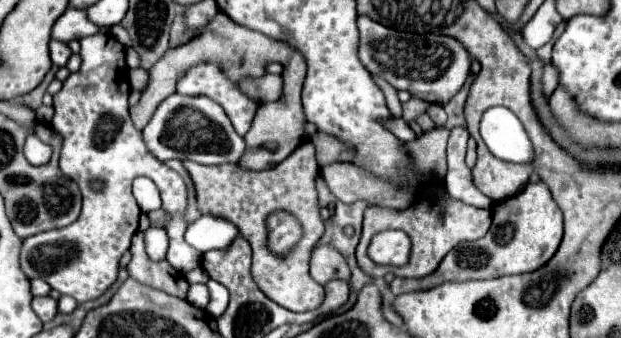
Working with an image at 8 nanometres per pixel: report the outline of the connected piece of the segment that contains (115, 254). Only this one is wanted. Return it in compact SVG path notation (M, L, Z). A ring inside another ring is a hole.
M95 34L81 40L79 54L83 58L79 72L71 74L63 82L63 90L53 96L55 116L51 126L63 136L61 170L79 184L83 210L79 220L65 228L25 238L21 248L21 268L29 278L43 278L53 290L69 294L83 304L101 296L117 280L119 260L139 228L139 206L131 194L131 182L135 176L149 176L157 184L163 210L171 216L167 222L169 264L181 274L187 274L201 264L201 254L183 238L187 228L185 180L145 148L141 130L131 122L125 46L111 34ZM95 180L103 184L99 190L91 188Z

